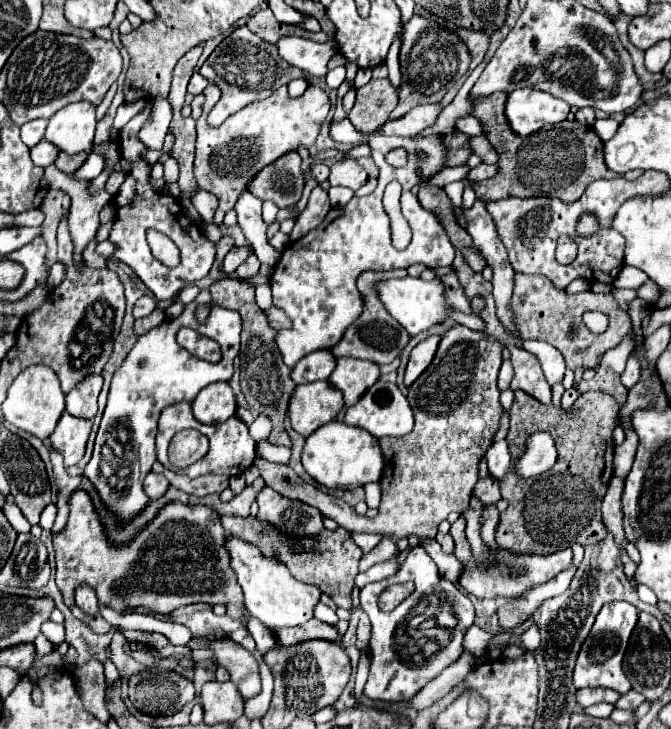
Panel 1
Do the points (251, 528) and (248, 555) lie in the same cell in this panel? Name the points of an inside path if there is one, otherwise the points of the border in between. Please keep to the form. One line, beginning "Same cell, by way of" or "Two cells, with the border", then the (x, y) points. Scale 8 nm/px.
Two cells, with the border (228, 534), (234, 535), (247, 543), (253, 543), (254, 546), (261, 550), (263, 555), (280, 559), (299, 581), (316, 585), (320, 587), (320, 590)

